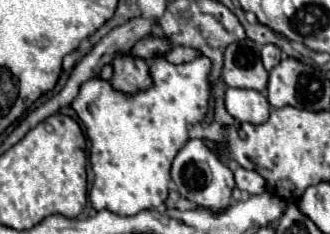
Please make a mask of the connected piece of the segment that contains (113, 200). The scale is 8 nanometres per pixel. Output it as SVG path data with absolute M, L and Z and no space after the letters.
M157 56L151 66L153 86L147 92L127 96L123 92L115 92L109 82L99 78L81 84L77 98L71 102L71 108L85 124L87 136L91 140L89 160L95 180L89 198L95 210L111 210L121 216L131 216L141 210L157 208L167 200L171 162L187 142L191 126L197 124L207 112L207 104L211 96L211 86L207 84L209 70L211 70L211 60L207 60L207 56L197 56L195 60L185 64L167 64L167 60Z

